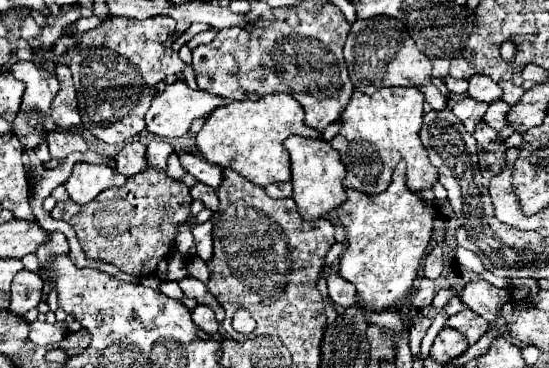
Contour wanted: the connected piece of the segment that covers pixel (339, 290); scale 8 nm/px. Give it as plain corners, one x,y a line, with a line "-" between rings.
328,269
324,273
324,279
328,281
328,293
330,293
330,299
342,307
342,309
348,309
348,307
354,307
358,305
358,297
356,297
356,291
354,291
354,285
344,281
336,271

